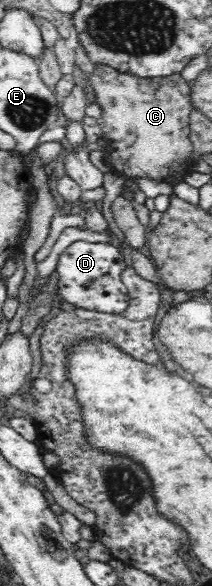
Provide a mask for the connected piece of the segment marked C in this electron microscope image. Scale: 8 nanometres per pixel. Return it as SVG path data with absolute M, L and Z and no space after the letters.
M94 64L90 79L94 101L101 109L97 124L101 127L101 139L107 144L109 166L114 172L126 178L148 178L153 180L166 179L173 170L185 174L188 164L193 162L191 153L194 152L190 139L190 113L192 103L188 97L190 87L181 73L164 77L138 77L135 74L121 72L109 65Z

